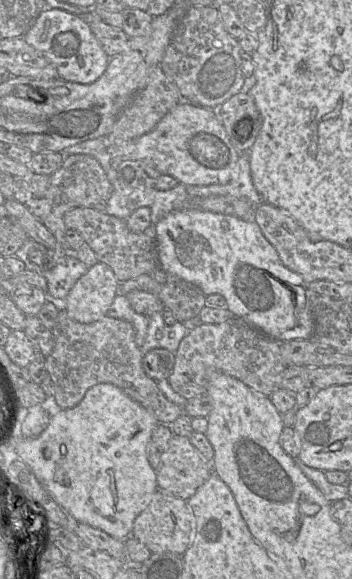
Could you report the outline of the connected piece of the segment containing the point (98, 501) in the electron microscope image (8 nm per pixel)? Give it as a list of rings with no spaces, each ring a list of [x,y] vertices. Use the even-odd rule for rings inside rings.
[[[113,384],[91,387],[76,406],[53,416],[37,437],[16,441],[16,453],[58,504],[77,521],[110,536],[125,540],[131,536],[136,517],[148,506],[158,490],[156,470],[147,458],[147,444],[159,425],[156,417]]]

